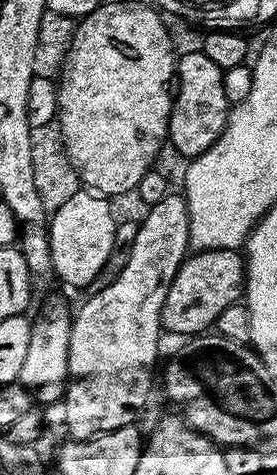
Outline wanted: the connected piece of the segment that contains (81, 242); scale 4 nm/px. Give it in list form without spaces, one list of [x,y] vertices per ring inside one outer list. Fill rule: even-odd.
[[[79,188],[49,218],[47,235],[56,279],[67,286],[87,286],[90,282],[94,283],[113,252],[116,225],[117,219],[111,210],[110,201],[90,189]]]

